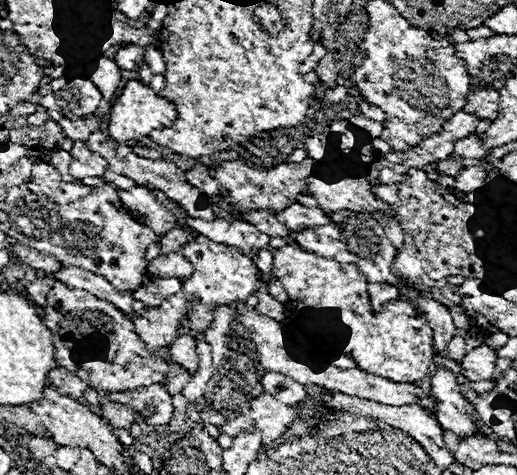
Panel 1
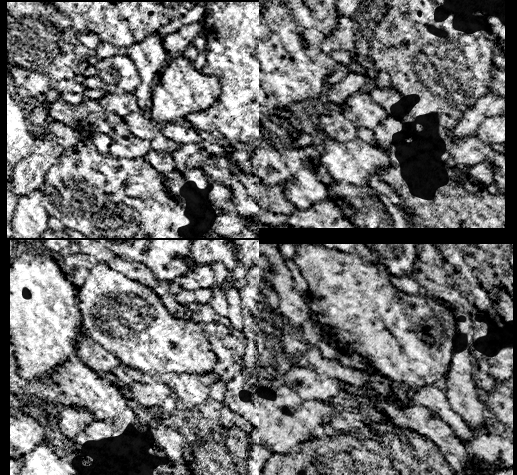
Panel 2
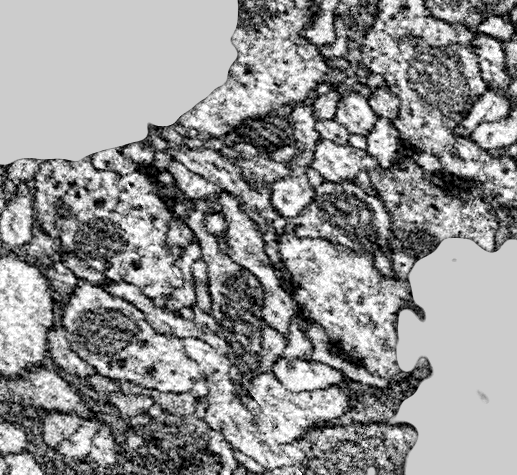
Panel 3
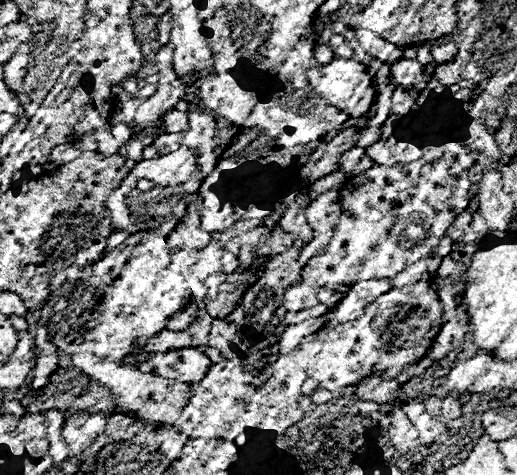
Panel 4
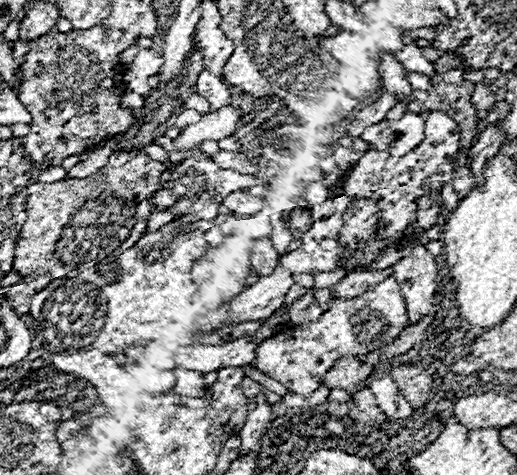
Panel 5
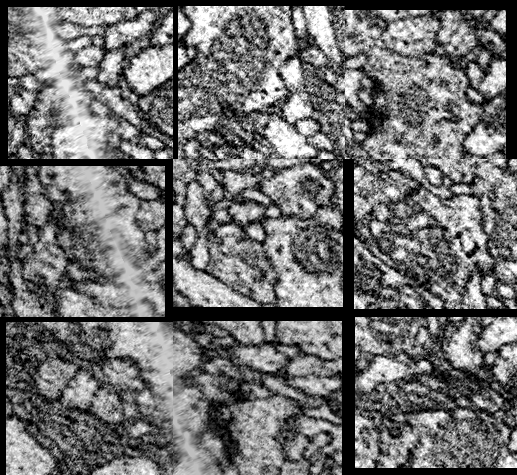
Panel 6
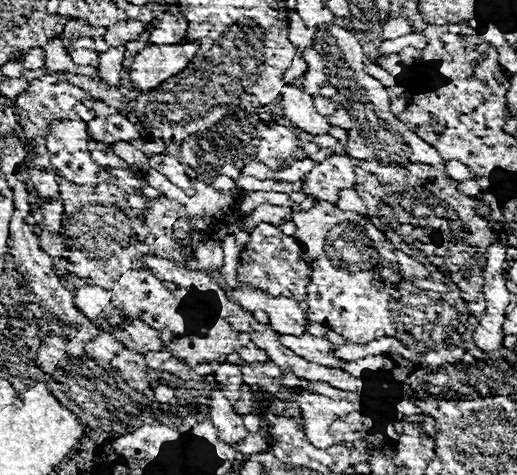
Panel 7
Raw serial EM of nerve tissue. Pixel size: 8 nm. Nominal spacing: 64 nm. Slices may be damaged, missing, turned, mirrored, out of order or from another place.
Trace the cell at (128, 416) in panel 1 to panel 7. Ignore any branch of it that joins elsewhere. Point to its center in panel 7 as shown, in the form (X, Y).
(135, 334)

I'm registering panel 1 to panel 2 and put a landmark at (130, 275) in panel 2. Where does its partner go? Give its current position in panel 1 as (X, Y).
(94, 291)

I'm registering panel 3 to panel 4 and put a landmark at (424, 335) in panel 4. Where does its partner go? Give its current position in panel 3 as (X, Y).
(87, 342)

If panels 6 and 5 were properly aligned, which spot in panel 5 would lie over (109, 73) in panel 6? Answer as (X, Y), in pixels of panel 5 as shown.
(391, 72)

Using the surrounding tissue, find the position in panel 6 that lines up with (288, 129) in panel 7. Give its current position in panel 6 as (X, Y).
(268, 148)

